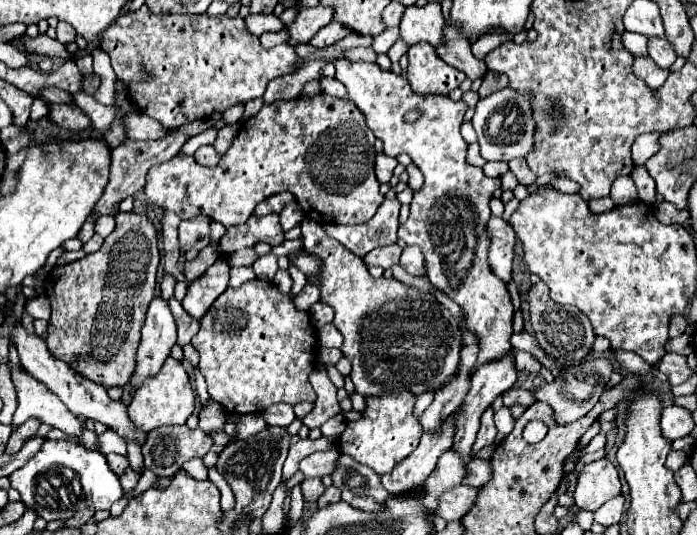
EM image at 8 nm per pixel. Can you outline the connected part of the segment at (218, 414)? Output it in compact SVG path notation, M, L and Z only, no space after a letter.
M210 401L208 407L200 413L200 429L210 433L212 429L222 429L224 427L224 409L216 403L216 401Z

